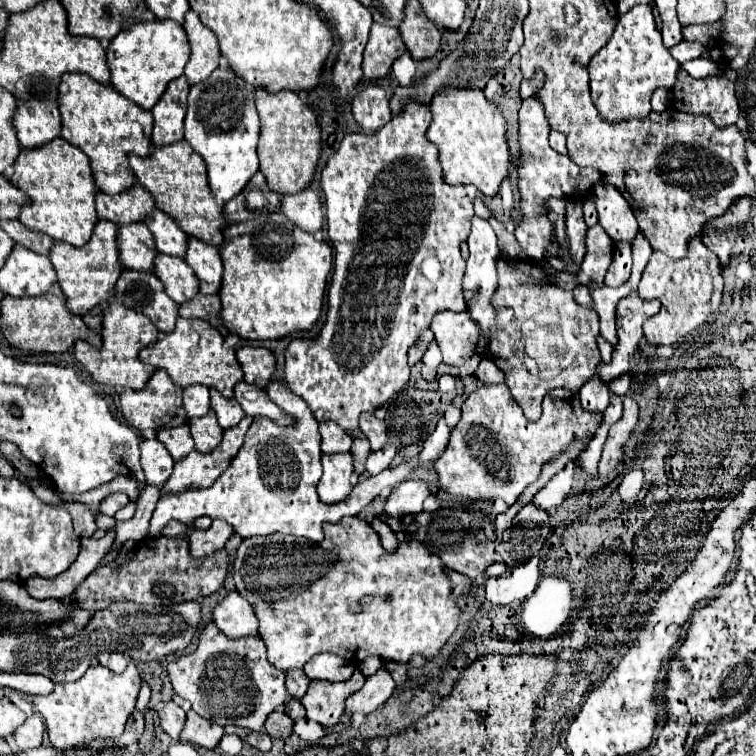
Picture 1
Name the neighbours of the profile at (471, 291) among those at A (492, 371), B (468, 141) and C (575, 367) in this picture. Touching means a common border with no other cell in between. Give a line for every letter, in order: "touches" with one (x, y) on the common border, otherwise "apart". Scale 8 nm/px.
A: apart
B: apart
C: touches (499, 306)

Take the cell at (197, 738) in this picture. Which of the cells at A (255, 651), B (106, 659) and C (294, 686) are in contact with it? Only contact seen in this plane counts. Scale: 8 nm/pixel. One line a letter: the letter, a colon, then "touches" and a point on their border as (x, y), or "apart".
A: touches (207, 718)
B: apart
C: apart

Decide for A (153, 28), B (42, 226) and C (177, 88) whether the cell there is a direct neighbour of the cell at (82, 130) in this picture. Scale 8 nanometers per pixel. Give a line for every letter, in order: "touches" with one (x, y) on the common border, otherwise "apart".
A: touches (129, 99)
B: touches (86, 157)
C: touches (152, 129)

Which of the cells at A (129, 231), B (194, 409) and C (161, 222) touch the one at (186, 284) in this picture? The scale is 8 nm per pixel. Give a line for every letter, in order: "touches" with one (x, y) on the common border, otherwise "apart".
A: touches (154, 262)
B: apart
C: touches (171, 255)

